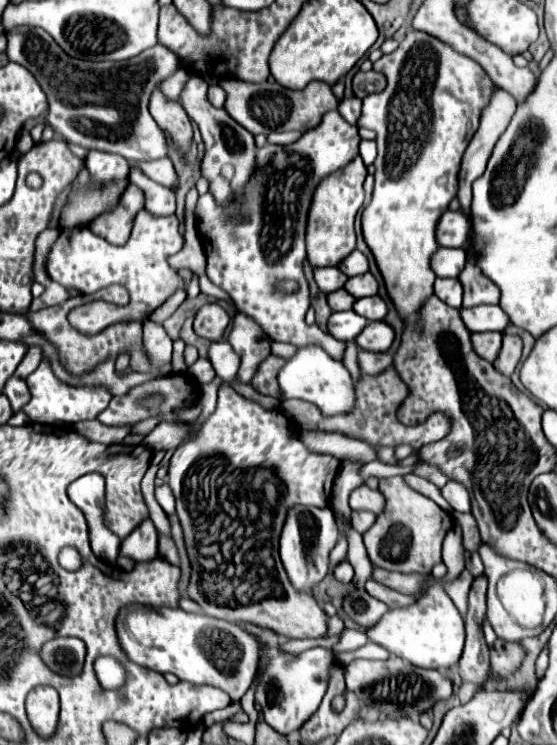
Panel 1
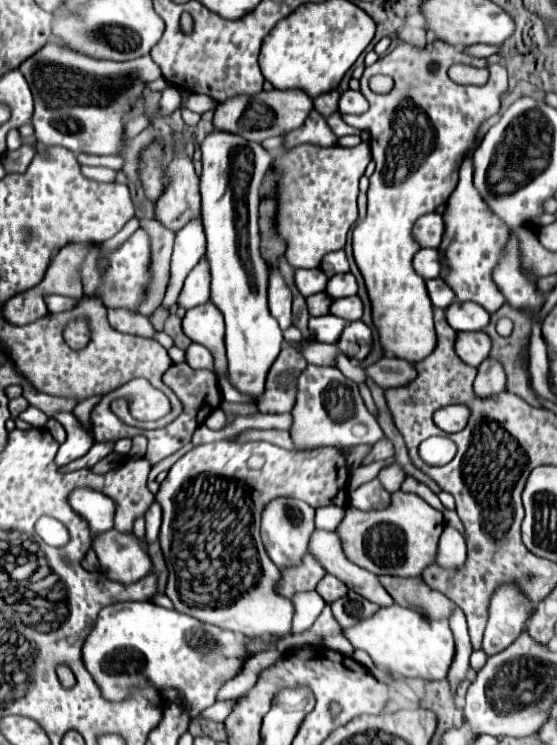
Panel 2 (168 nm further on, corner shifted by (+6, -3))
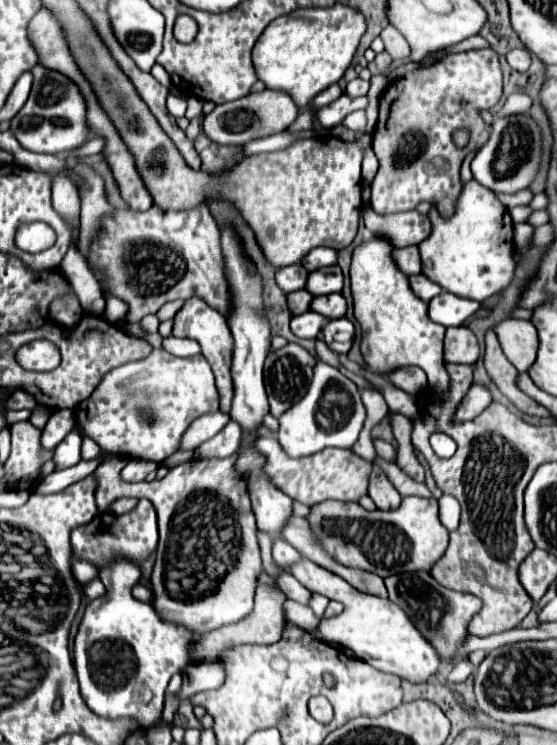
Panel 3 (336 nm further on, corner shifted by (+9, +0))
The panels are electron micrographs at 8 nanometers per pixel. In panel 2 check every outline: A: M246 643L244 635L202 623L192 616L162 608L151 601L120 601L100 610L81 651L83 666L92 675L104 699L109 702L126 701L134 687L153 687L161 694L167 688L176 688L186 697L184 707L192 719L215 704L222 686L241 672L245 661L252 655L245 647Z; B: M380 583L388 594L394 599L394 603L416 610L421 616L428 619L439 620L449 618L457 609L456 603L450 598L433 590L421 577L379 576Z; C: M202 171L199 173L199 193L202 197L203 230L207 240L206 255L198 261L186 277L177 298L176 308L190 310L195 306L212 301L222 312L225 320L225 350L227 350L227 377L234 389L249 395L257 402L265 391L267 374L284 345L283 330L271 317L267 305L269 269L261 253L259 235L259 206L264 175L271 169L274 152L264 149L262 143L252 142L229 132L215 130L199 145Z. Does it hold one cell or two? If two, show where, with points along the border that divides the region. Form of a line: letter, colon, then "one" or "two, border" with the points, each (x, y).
A: one
B: one
C: two, border (205, 255), (210, 274), (210, 300)

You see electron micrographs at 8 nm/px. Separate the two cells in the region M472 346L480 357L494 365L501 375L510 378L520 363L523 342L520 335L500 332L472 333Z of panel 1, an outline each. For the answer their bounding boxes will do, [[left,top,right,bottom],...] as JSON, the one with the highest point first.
[[471,332,503,364],[494,334,523,378]]

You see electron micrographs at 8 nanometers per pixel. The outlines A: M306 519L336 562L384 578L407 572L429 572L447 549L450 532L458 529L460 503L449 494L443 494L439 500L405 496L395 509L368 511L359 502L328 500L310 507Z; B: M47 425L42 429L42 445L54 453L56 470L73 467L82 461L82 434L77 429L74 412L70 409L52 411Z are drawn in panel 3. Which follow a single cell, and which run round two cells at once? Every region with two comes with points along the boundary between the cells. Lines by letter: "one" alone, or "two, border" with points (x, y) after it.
A: two, border (438, 500), (438, 518), (449, 532)
B: two, border (76, 429), (72, 429), (54, 447), (54, 450)

